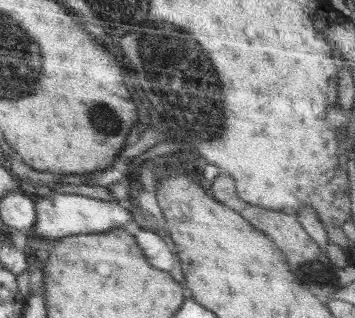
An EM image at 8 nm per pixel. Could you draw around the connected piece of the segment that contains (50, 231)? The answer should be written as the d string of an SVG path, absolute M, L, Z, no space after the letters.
M49 193L35 202L36 223L29 232L43 239L57 240L71 235L91 234L122 229L132 221L132 213L116 202L104 202L78 194Z

